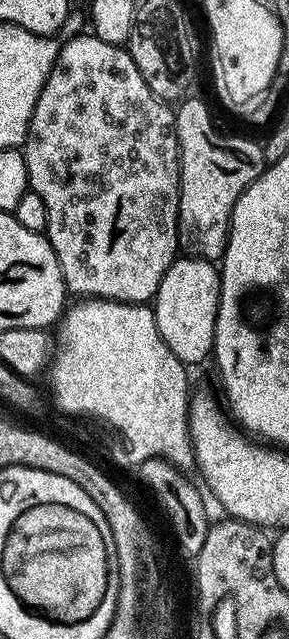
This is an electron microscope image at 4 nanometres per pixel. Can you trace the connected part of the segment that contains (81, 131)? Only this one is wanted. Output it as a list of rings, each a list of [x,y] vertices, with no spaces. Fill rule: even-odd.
[[[94,33],[77,35],[66,43],[62,42],[55,65],[35,101],[35,109],[29,122],[29,134],[23,142],[23,154],[29,174],[29,190],[38,194],[46,207],[43,231],[49,244],[55,249],[55,257],[61,266],[66,288],[72,294],[74,291],[74,296],[77,297],[148,304],[157,294],[159,281],[163,281],[163,273],[167,273],[167,269],[179,255],[177,214],[181,200],[181,151],[177,148],[177,116],[174,108],[166,100],[151,93],[151,85],[147,85],[135,61],[131,61],[131,53],[124,46],[108,44]]]

